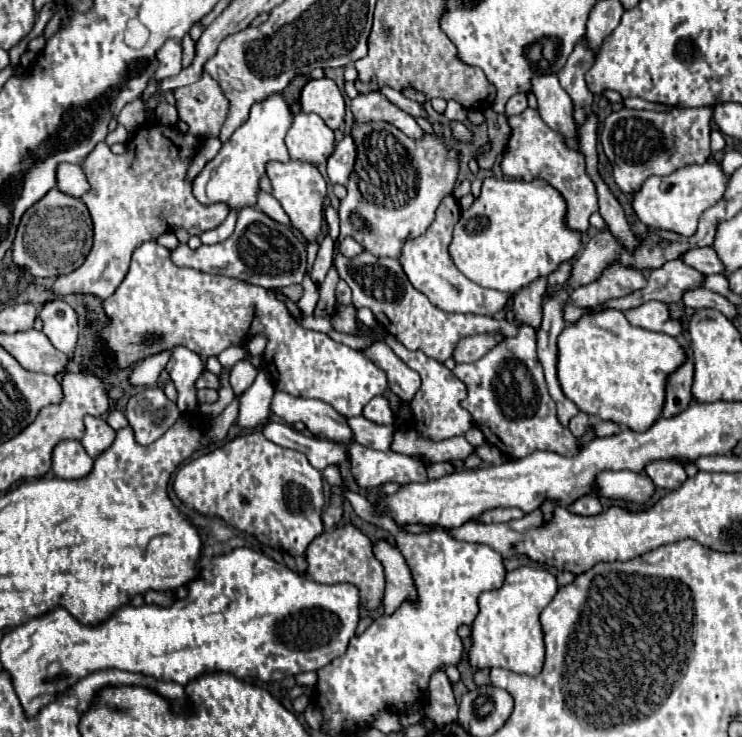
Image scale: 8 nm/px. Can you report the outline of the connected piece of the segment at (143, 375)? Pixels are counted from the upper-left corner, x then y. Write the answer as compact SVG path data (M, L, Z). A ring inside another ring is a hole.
M165 349L165 351L157 353L157 355L147 357L145 361L141 361L137 365L137 369L133 371L133 375L131 375L131 383L133 385L147 385L147 387L155 385L161 369L169 361L169 357L171 357L171 349Z

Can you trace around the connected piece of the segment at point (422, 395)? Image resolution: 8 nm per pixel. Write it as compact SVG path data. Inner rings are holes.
M385 335L385 343L393 349L393 353L413 371L417 371L421 375L421 389L415 393L415 397L411 399L411 409L413 409L413 417L415 417L415 425L413 429L431 439L431 441L441 441L441 439L449 439L449 437L457 437L457 435L465 435L471 427L473 427L473 419L469 415L467 409L461 407L461 399L465 399L467 391L465 385L439 361L429 359L423 351L409 351L405 349L393 335Z

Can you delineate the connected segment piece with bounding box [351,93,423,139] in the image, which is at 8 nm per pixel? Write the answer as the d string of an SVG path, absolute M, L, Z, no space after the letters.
M365 93L357 95L351 101L351 113L355 123L369 123L369 121L385 121L401 129L411 139L421 139L423 129L407 111L399 109L395 103L385 99L381 93Z

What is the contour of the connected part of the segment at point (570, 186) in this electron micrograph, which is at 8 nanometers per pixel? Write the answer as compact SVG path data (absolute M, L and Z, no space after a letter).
M527 107L521 115L509 117L509 125L511 125L511 137L509 137L509 143L501 161L503 173L513 179L523 179L523 181L541 179L549 183L551 187L555 187L567 203L567 213L565 213L567 229L585 233L589 229L591 213L599 211L599 199L597 199L595 183L587 173L587 161L581 149L569 147L565 137L553 131L541 119L539 111L531 107Z

